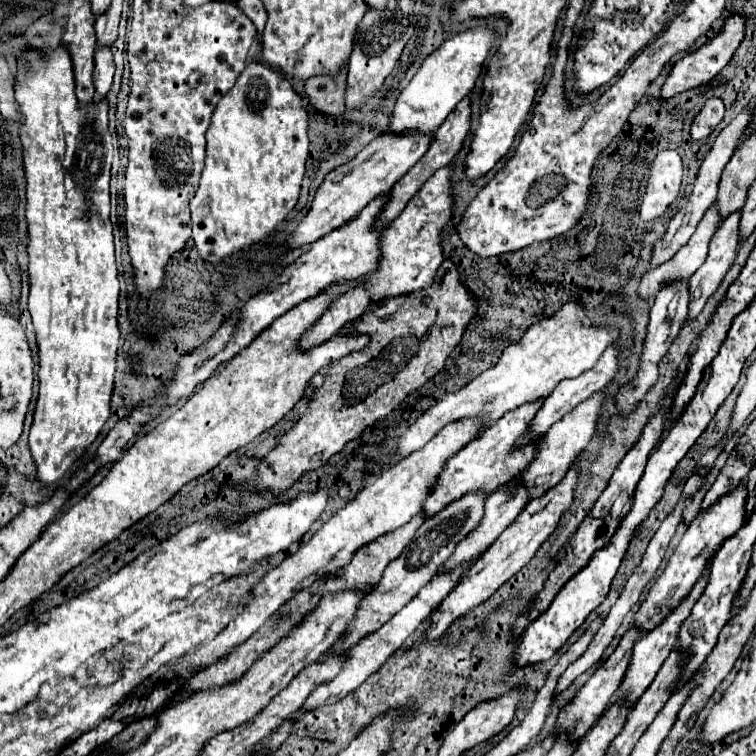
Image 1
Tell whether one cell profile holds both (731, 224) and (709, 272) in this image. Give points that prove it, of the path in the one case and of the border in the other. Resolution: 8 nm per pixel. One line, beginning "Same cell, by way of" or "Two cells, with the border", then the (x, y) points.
Same cell, by way of (723, 264)

